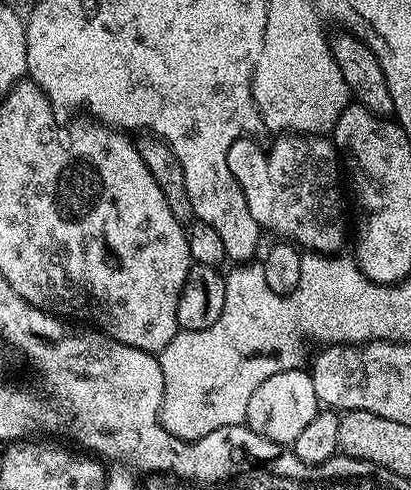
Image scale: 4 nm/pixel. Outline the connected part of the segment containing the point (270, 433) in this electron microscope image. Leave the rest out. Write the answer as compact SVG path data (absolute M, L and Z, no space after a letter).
M305 368L284 370L271 376L271 380L263 380L263 384L255 388L247 404L244 425L259 436L278 442L280 446L289 446L295 440L295 436L300 436L303 428L307 428L307 424L315 420L318 412L319 403L315 396L312 373Z

